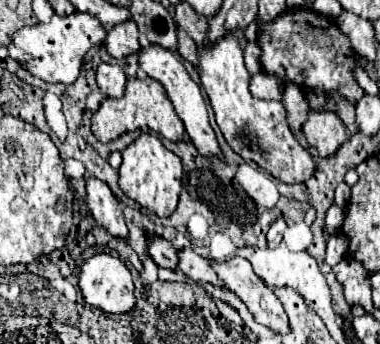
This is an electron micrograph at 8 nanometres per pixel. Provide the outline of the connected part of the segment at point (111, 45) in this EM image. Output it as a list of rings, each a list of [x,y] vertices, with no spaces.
[[[129,18],[127,22],[121,22],[117,26],[113,26],[107,32],[105,48],[117,60],[125,58],[125,56],[131,56],[131,54],[135,54],[135,52],[141,50],[141,44],[137,40],[137,24],[133,22],[133,18]]]

